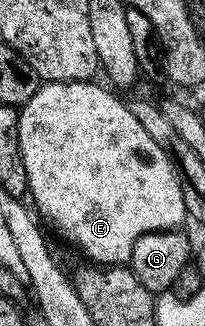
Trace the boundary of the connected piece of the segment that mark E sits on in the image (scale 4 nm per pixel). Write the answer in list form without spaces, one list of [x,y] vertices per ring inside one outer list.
[[[93,80],[89,81],[47,81],[39,84],[36,95],[28,99],[18,109],[18,138],[20,139],[20,155],[24,159],[24,171],[28,175],[30,184],[28,193],[34,196],[33,208],[43,218],[54,224],[54,229],[62,237],[67,237],[74,245],[79,245],[87,253],[91,262],[99,265],[120,265],[129,262],[133,253],[133,244],[145,233],[160,232],[162,230],[177,230],[187,220],[188,214],[184,207],[184,195],[182,194],[182,182],[178,179],[178,172],[175,171],[173,163],[168,154],[140,127],[140,119],[130,109],[129,104],[117,97],[117,92],[111,91],[105,84],[94,85]]]

